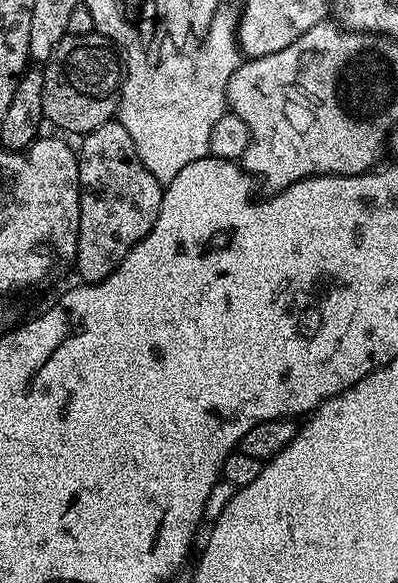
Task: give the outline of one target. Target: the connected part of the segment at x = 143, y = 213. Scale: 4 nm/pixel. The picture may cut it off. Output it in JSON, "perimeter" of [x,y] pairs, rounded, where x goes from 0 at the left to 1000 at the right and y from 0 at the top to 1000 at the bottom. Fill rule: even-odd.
{"perimeter":[[[304,216],[236,220],[198,238],[201,377],[191,420],[191,470],[204,485],[254,484],[276,475],[317,439],[387,391],[407,350],[412,319],[377,295],[337,254],[327,226]]]}

